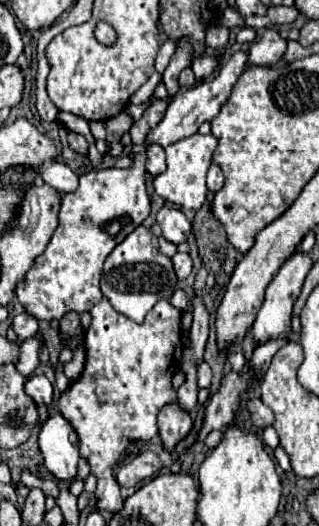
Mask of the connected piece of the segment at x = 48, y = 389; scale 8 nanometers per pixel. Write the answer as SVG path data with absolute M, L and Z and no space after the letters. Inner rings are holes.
M30 376L28 384L24 384L24 390L36 404L50 404L54 400L54 386L46 376Z

